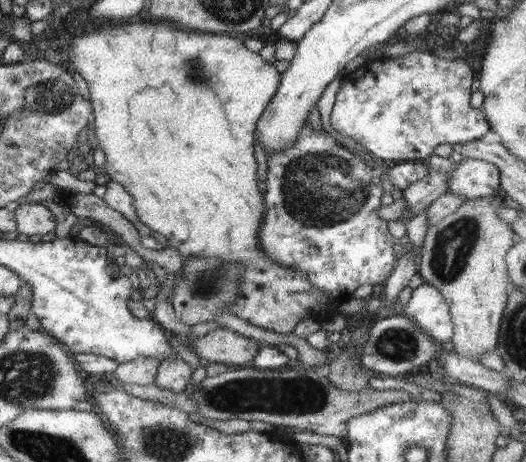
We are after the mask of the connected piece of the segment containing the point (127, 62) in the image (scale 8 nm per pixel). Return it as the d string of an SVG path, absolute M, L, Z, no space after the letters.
M151 21L125 22L125 24L107 25L97 24L88 26L85 32L71 38L71 44L67 48L67 56L71 68L79 72L86 80L89 88L89 100L94 110L93 124L95 124L95 136L98 140L98 147L105 153L106 163L105 174L109 174L109 180L117 181L127 189L133 197L139 224L148 226L156 236L163 239L168 246L175 247L184 256L185 260L191 257L217 257L228 263L243 263L246 271L240 280L240 293L234 298L230 312L239 318L281 334L293 332L296 324L312 318L320 324L327 321L331 316L338 316L341 313L342 302L331 298L324 290L319 290L308 276L300 268L290 268L267 258L258 244L258 230L261 226L261 219L265 212L264 191L257 185L258 165L253 155L253 144L256 141L254 130L257 121L265 107L271 102L273 95L279 86L281 73L274 65L265 62L259 53L253 52L238 39L229 37L227 34L201 34L201 32L179 32L172 24L163 23L157 26Z

